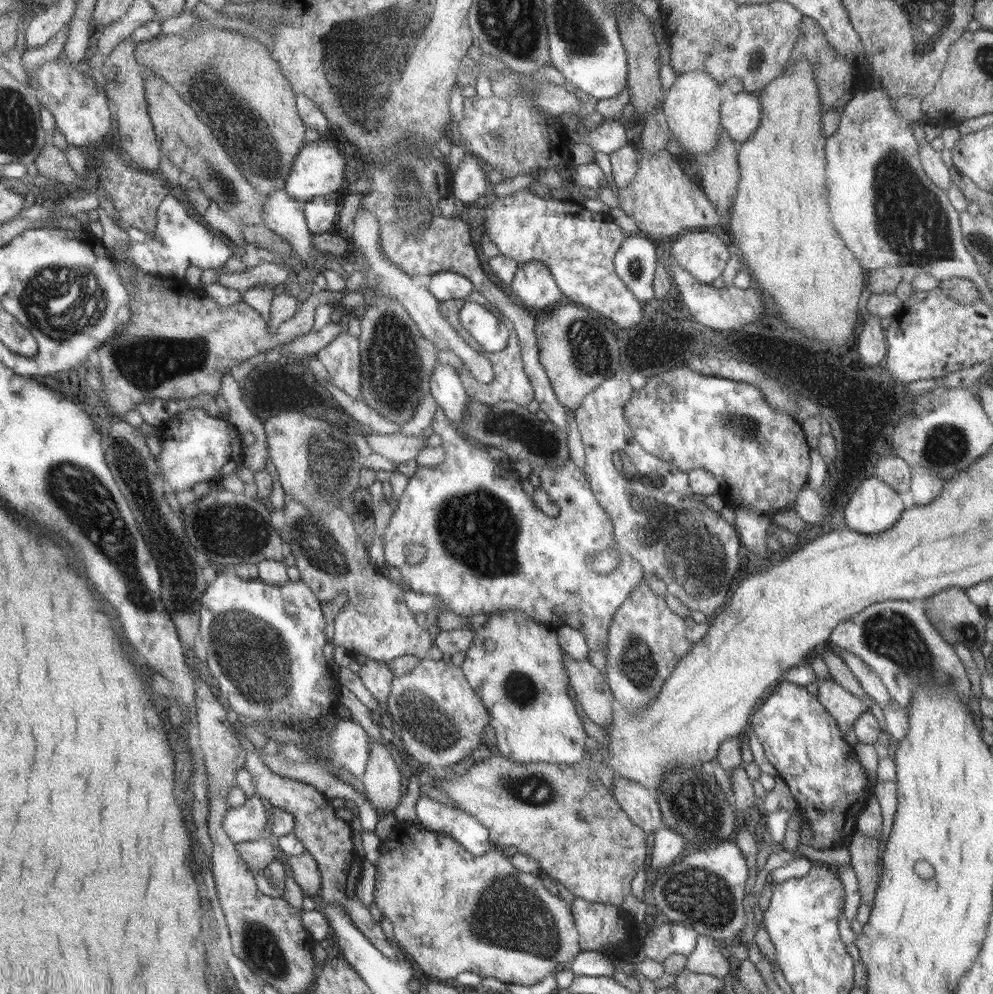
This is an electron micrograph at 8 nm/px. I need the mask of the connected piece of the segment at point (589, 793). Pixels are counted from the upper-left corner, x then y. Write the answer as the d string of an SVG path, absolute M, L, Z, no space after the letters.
M502 755L476 761L464 772L455 772L442 781L442 792L489 830L495 846L514 846L538 862L544 874L564 884L574 896L594 903L619 907L630 894L630 882L645 866L648 856L646 831L624 812L622 805L608 793L592 768L576 764L526 763L508 760Z

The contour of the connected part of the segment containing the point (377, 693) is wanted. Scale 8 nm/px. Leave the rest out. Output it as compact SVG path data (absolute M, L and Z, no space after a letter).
M367 659L361 666L358 676L362 679L364 686L374 695L374 698L384 705L389 697L394 677L387 663L376 659Z

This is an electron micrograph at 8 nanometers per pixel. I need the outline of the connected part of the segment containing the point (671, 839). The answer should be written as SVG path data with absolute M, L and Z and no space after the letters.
M666 826L660 827L655 832L654 847L650 859L650 868L659 871L670 866L677 858L680 858L687 851L684 837L675 830L672 832Z

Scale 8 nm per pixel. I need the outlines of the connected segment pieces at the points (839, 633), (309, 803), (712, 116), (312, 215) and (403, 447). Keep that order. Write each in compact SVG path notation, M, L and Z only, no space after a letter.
M886 600L871 604L840 623L831 632L831 644L859 656L881 678L891 698L904 709L911 708L915 689L922 685L932 688L937 684L948 684L947 690L957 694L961 702L972 697L962 660L931 623L921 602Z
M247 750L245 760L247 761L247 770L253 777L256 794L267 798L272 806L293 814L296 821L293 833L314 857L321 874L319 892L321 900L328 905L340 905L347 909L352 922L355 922L355 926L371 941L371 944L392 960L397 959L395 944L386 938L381 925L372 918L369 909L362 904L356 893L356 885L362 875L364 860L355 852L354 845L352 845L350 819L336 817L335 808L328 803L329 799L314 785L274 774L261 759L259 753Z
M695 70L678 74L676 82L670 86L662 109L671 134L677 138L678 144L692 158L702 155L704 152L711 152L719 143L723 131L720 116L721 106L720 84L711 76L711 73Z
M317 196L307 201L303 211L310 232L314 235L330 233L330 228L338 218L338 210L341 208L338 208L334 198Z
M403 433L390 435L370 434L367 441L372 453L380 455L396 464L416 459L426 446L426 437L405 436Z

